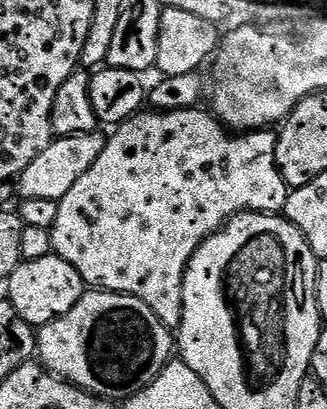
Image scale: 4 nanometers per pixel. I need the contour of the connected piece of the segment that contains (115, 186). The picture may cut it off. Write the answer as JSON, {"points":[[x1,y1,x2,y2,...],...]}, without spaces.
{"points":[[192,107,190,109,178,109,177,111,140,111,134,117,124,121,122,125,114,130,115,134,107,137,105,151,101,151,101,159,73,183,69,195,65,195,58,202,57,219,50,227,53,239,53,250,61,259,73,263,81,275,84,286,95,291,106,291,109,293,124,293,130,297,141,299,141,303,148,305,165,323,168,329,178,330,183,318,183,280,189,259,201,247,205,239,212,237,218,229,223,228,232,217,238,213,274,213,282,214,287,208,288,188,285,179,281,179,281,171,277,167,275,152,277,151,277,136,270,128,252,129,250,131,229,131,227,126,219,122,214,113,203,107]]}

